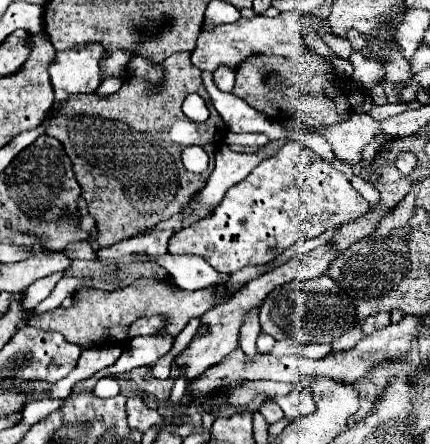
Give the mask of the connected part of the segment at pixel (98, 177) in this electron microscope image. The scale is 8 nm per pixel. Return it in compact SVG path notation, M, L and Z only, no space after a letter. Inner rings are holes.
M180 52L166 58L164 68L166 68L166 82L156 92L144 88L144 84L140 84L140 80L136 78L126 80L116 94L106 98L100 98L96 94L70 96L70 100L66 100L64 106L58 112L52 112L46 120L48 126L46 134L62 142L68 158L74 164L72 168L82 188L82 198L86 200L88 212L96 220L100 230L100 236L96 240L100 248L112 246L124 238L136 236L138 232L150 230L158 222L178 214L182 206L188 204L190 198L206 184L210 172L214 170L214 152L216 146L224 140L222 130L226 130L226 124L212 106L212 100L202 82L202 72L196 66L192 66L188 52ZM190 92L200 94L206 100L208 108L212 110L210 118L204 124L188 120L182 112L182 102ZM192 144L202 146L204 152L210 156L210 164L202 174L192 174L182 164L182 150Z

